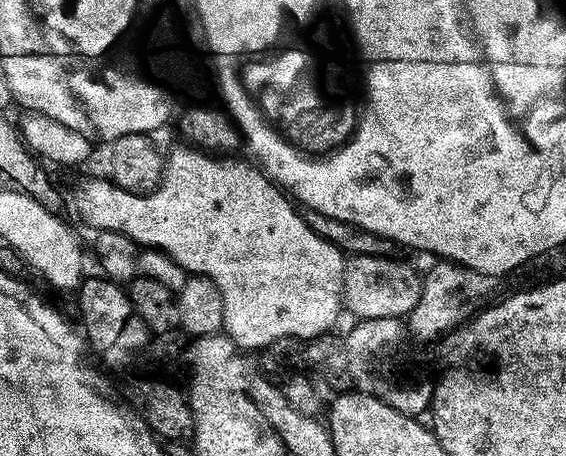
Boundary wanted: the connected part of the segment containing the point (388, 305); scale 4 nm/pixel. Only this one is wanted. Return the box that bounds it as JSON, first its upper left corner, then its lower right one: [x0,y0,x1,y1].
[344,256,422,320]

